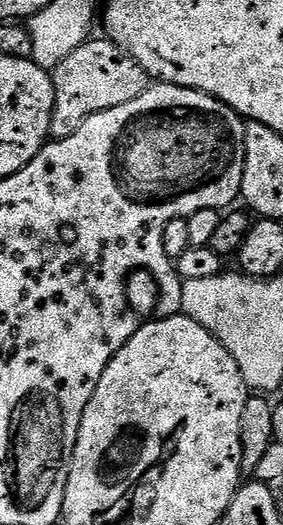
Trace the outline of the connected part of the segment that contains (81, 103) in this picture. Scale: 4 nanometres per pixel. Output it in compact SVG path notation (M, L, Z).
M91 38L70 58L66 58L51 69L50 75L54 86L54 110L52 111L52 140L70 138L87 116L98 114L102 110L114 110L114 106L126 106L126 102L134 102L148 87L150 77L130 54L122 51L117 44L107 38Z

